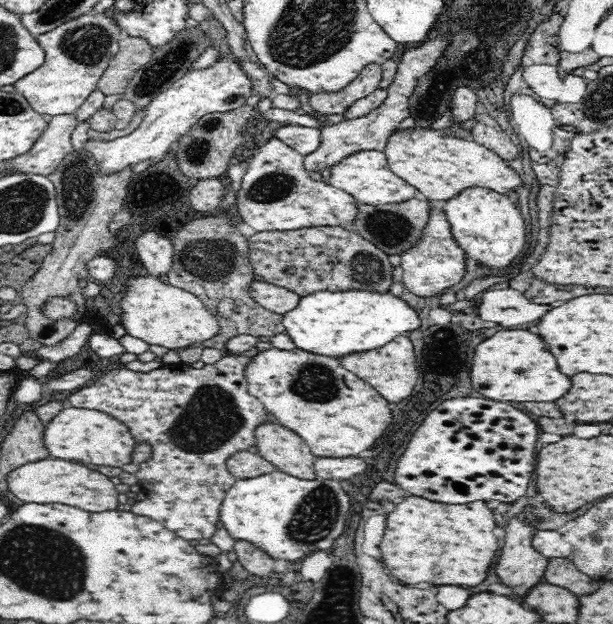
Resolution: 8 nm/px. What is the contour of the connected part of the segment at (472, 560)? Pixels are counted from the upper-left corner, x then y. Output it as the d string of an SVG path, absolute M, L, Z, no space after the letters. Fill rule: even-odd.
M407 497L397 503L395 511L387 513L387 529L383 541L379 545L381 559L389 573L403 581L405 585L417 583L431 583L431 585L461 585L461 587L475 587L485 581L489 567L495 561L495 553L499 551L499 539L493 535L495 521L491 509L487 508L487 501L476 501L467 505L445 505L433 503L421 497Z

